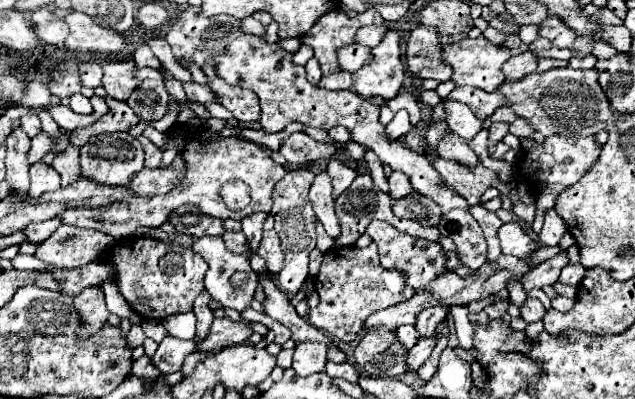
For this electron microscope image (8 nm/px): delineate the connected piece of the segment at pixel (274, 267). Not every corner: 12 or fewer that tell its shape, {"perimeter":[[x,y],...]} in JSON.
{"perimeter":[[272,215],[264,223],[258,255],[270,273],[282,267],[282,247]]}

